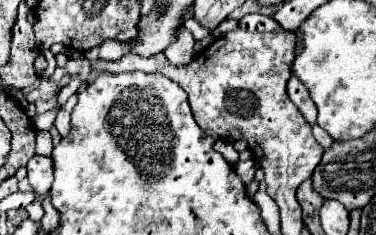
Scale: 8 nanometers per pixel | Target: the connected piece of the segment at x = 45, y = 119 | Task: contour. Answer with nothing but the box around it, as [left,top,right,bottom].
[33,106,59,130]

